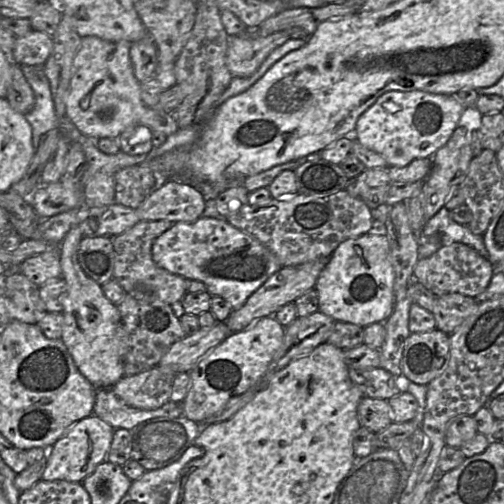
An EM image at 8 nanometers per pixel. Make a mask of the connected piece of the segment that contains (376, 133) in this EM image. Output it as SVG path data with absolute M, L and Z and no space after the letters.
M391 90L380 95L377 100L364 111L356 122L353 138L364 147L377 152L388 166L405 167L415 159L429 158L450 139L454 130L463 125L473 114L479 116L476 108L465 108L454 95L434 94L421 90Z

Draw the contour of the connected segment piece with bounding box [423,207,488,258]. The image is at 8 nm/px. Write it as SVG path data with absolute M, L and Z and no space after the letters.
M442 207L423 228L424 236L433 234L441 236L443 246L461 242L473 247L483 257L488 258L484 237L474 234L468 226L455 222L450 216L450 211L445 207Z

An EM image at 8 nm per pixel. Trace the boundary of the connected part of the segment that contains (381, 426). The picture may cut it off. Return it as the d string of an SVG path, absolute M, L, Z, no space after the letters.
M368 396L360 399L357 417L361 426L374 433L380 433L393 422L388 400Z

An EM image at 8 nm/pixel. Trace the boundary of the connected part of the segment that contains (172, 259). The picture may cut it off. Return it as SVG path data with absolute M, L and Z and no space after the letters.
M203 215L193 222L178 221L174 223L154 241L152 258L158 266L173 274L201 281L211 296L222 297L232 309L243 305L254 291L282 268L277 257L256 238L232 226L225 218L212 218Z

